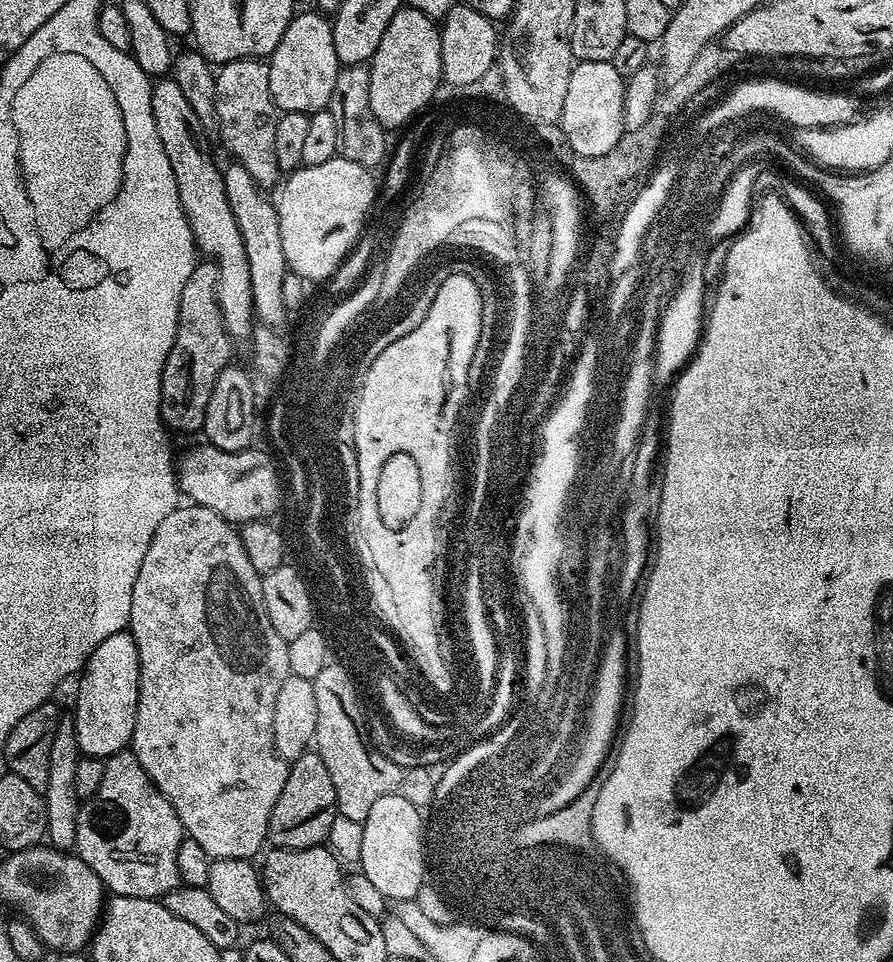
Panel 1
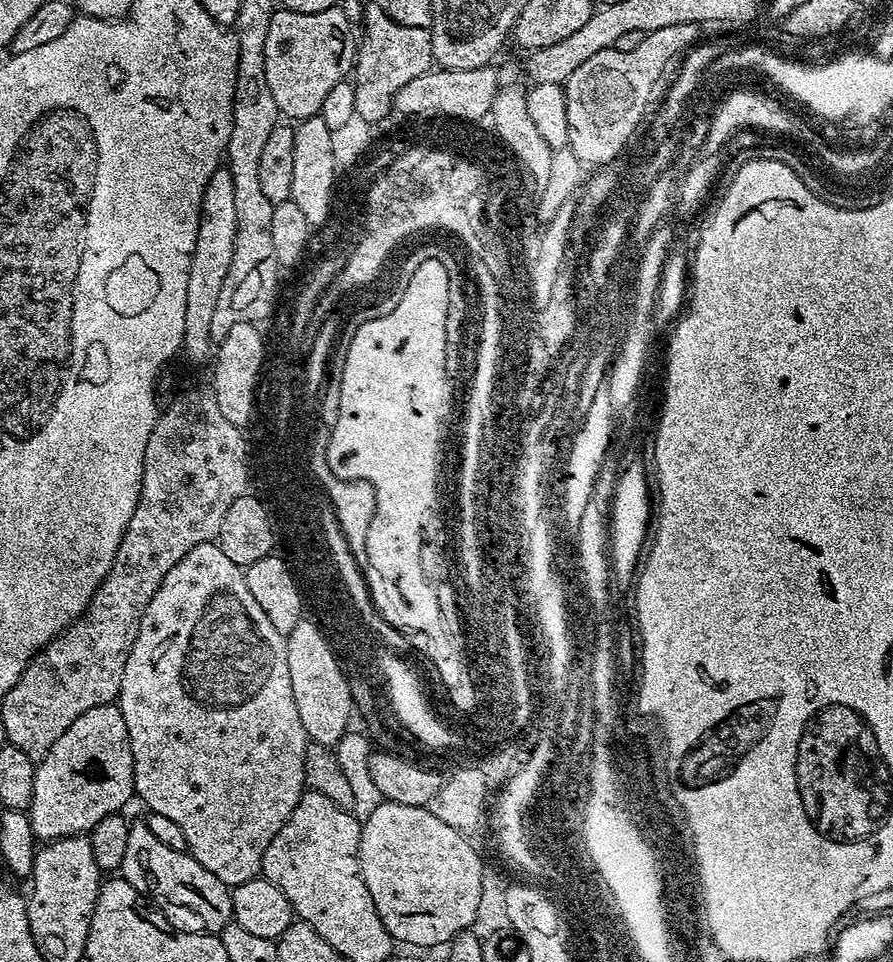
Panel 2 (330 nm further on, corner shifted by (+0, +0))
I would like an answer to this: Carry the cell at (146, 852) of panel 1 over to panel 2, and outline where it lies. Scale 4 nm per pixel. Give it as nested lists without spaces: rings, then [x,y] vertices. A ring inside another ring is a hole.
[[[147,822],[129,823],[126,852],[118,872],[123,880],[130,882],[130,886],[148,897],[149,901],[169,904],[172,908],[189,912],[200,923],[197,925],[209,934],[219,934],[226,925],[233,923],[232,888],[214,878],[214,874],[210,874],[187,852],[175,852],[170,850],[170,846],[158,842]]]

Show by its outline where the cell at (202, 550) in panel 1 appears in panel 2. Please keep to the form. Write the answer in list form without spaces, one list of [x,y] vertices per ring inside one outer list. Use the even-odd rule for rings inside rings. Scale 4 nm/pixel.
[[[219,543],[199,544],[162,578],[162,586],[150,598],[150,606],[146,606],[146,614],[142,614],[142,622],[138,626],[138,638],[134,638],[134,646],[130,650],[130,658],[126,658],[126,670],[122,674],[122,686],[118,703],[122,710],[122,718],[126,718],[126,730],[130,738],[130,750],[134,762],[134,792],[144,799],[148,812],[163,814],[165,818],[177,824],[186,838],[188,855],[203,866],[214,878],[222,883],[235,886],[242,882],[250,882],[261,875],[262,858],[266,854],[266,846],[274,842],[274,834],[282,830],[286,818],[298,806],[300,796],[306,790],[304,782],[304,759],[310,743],[306,730],[302,726],[302,718],[298,718],[298,706],[294,706],[294,690],[290,686],[290,666],[288,665],[288,641],[285,633],[274,630],[270,618],[266,618],[262,606],[250,594],[250,586],[246,586],[245,569],[239,568],[226,554],[222,554]]]

